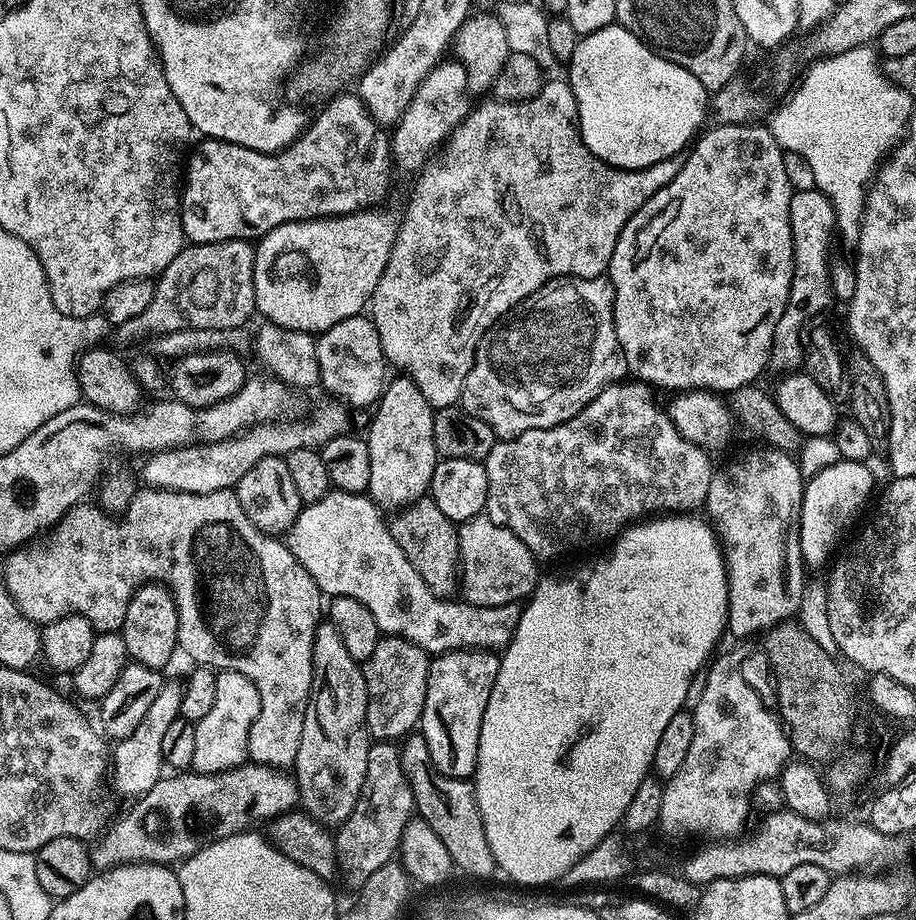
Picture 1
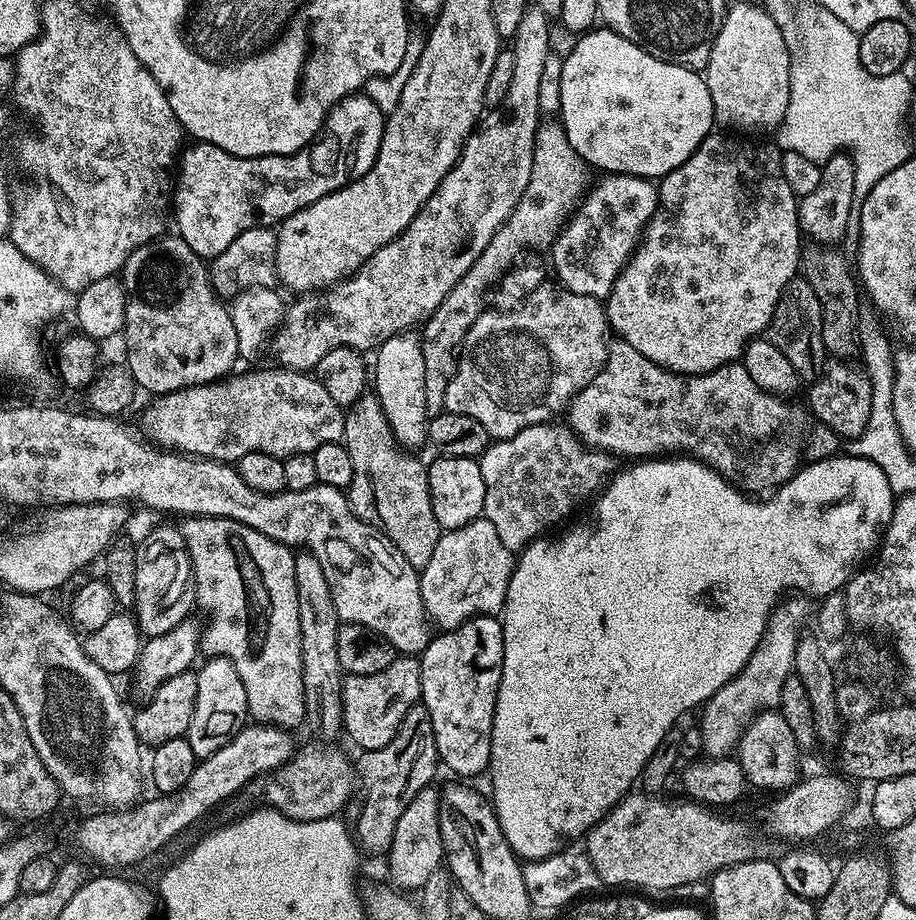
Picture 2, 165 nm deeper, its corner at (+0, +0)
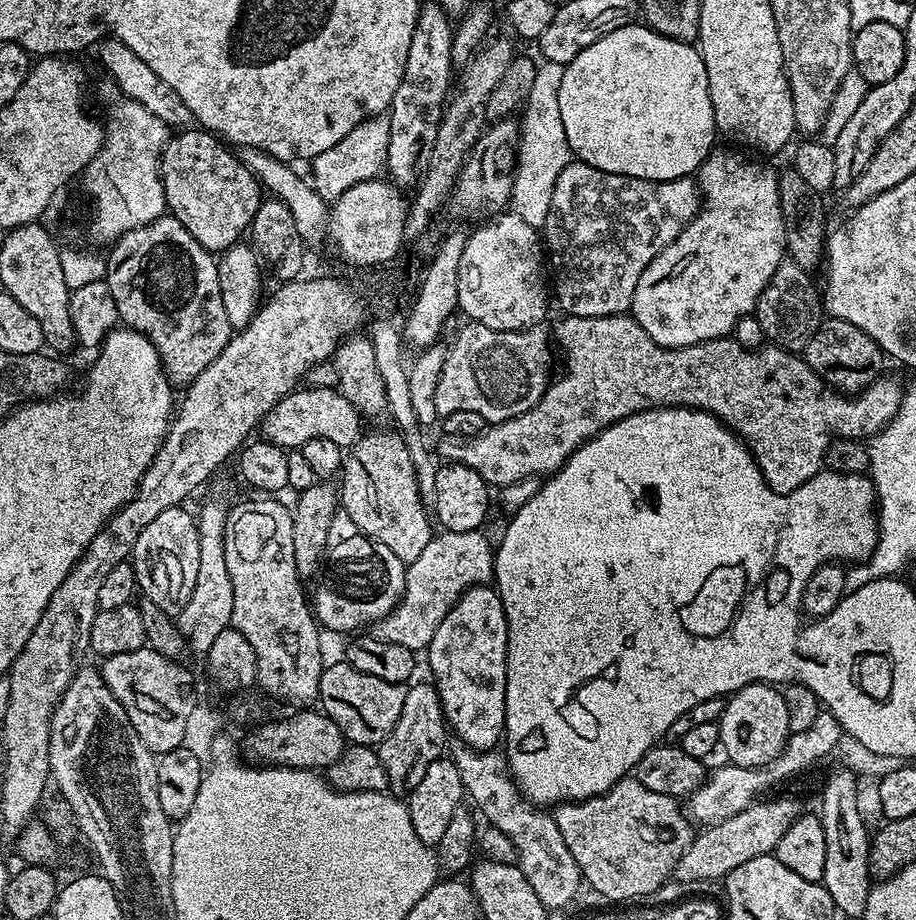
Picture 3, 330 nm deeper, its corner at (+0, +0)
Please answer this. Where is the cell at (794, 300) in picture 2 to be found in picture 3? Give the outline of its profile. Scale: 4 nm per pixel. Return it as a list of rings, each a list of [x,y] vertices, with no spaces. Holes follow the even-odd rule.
[[[791,258],[774,270],[766,290],[756,303],[755,317],[764,331],[765,341],[788,352],[803,353],[804,347],[814,338],[822,323],[822,300],[818,288],[812,285],[809,269],[798,266]]]

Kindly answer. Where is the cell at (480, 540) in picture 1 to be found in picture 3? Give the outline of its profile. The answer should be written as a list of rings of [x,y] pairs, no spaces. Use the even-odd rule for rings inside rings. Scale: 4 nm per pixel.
[[[441,531],[433,535],[432,541],[414,558],[414,562],[407,565],[404,573],[404,592],[396,609],[388,616],[383,616],[380,621],[371,625],[370,634],[382,642],[398,642],[398,646],[406,646],[413,650],[427,649],[429,642],[434,638],[434,630],[446,618],[446,614],[460,600],[460,595],[468,588],[477,586],[488,586],[493,583],[496,570],[496,557],[494,555],[494,544],[483,536],[483,531],[475,532],[446,532]]]

